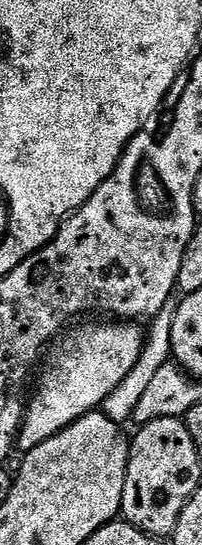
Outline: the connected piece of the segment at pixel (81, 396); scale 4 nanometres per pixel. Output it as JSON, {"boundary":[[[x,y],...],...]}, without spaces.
{"boundary":[[[138,323],[106,324],[110,325],[71,328],[53,342],[50,358],[49,353],[45,358],[46,370],[38,381],[34,398],[29,398],[22,429],[18,432],[16,445],[23,454],[31,453],[37,445],[52,439],[52,435],[102,407],[137,367],[142,357],[143,326]]]}

